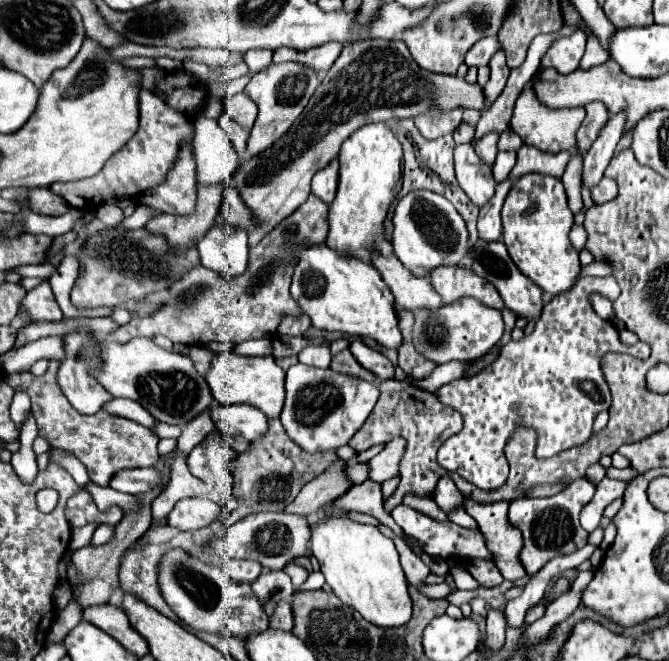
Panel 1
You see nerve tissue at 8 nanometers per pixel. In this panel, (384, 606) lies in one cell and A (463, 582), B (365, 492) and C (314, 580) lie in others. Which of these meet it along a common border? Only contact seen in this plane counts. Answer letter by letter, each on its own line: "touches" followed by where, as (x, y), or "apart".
A: apart
B: touches (339, 508)
C: touches (323, 576)

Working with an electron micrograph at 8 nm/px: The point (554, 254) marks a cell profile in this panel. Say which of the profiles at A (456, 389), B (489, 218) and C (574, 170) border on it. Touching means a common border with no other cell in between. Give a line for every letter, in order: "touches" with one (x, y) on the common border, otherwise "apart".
A: touches (567, 291)
B: touches (501, 210)
C: touches (566, 195)

